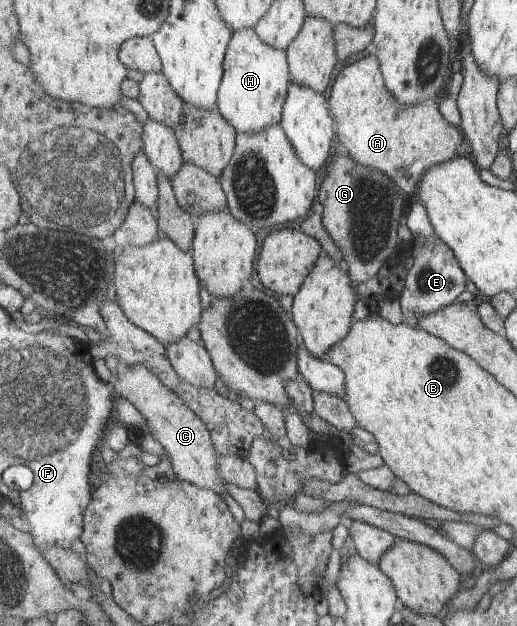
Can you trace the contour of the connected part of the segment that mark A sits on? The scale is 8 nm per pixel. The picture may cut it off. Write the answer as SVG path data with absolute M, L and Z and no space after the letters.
M369 55L348 64L337 76L328 100L329 110L336 119L338 139L350 155L363 166L373 167L392 176L400 189L413 199L417 187L425 173L438 164L449 162L456 155L460 155L460 147L466 141L462 129L452 125L439 108L439 102L428 98L424 103L408 106L399 102L386 87L378 56Z

